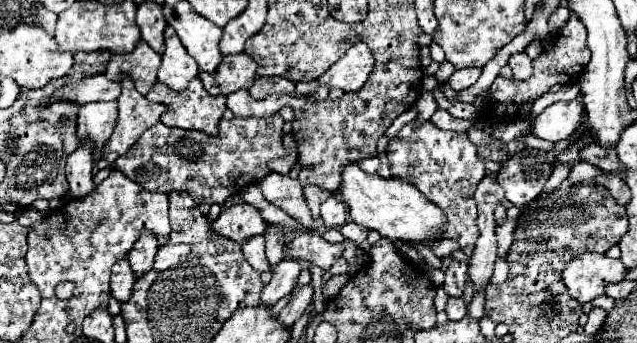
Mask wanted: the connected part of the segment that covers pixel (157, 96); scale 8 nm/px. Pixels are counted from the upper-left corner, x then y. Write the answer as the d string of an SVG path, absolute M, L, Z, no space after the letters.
M199 77L191 79L187 89L183 91L175 91L171 87L167 87L165 83L155 83L151 87L151 91L145 95L149 101L153 103L163 103L167 107L167 111L161 115L161 123L169 125L169 127L181 127L181 129L197 129L203 131L207 135L217 135L217 125L221 121L221 115L225 111L225 97L223 95L209 95L201 83Z

